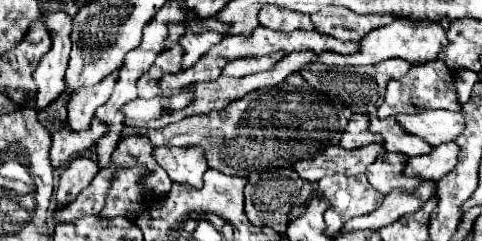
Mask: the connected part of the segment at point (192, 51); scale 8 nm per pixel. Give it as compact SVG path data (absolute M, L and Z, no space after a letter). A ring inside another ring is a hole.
M188 30L188 34L184 34L184 38L180 38L180 44L184 48L182 68L190 68L202 54L206 54L220 40L222 40L222 34L212 34L212 30L206 30L204 34L192 34Z

